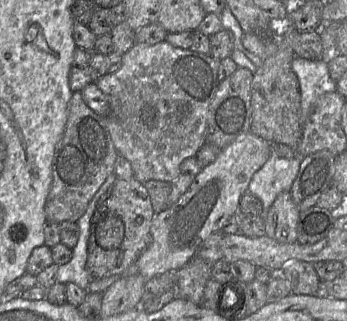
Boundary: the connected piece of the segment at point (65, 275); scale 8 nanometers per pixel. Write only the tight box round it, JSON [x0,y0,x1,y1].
[57,174,117,289]

